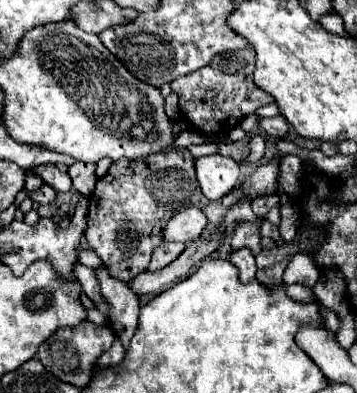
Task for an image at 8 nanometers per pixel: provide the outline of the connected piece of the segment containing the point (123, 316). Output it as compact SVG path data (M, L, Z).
M106 268L96 270L96 276L98 276L98 282L102 286L102 296L112 306L112 312L110 312L112 328L116 330L124 348L128 348L128 342L138 326L140 300L138 300L138 296L134 296L134 292L130 292L130 288L126 288L124 282L114 280L106 272Z

